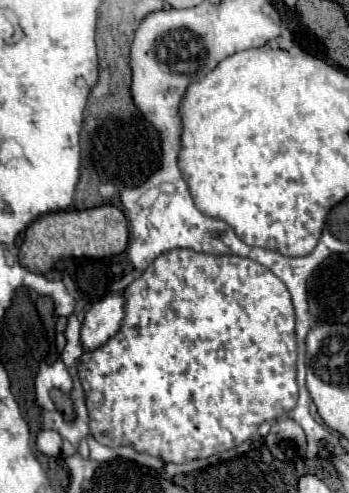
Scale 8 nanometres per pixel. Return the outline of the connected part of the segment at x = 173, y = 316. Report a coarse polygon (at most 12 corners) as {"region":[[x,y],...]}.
{"region":[[159,255],[83,351],[91,435],[165,463],[297,401],[291,295]]}

